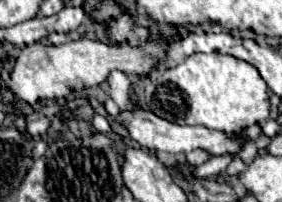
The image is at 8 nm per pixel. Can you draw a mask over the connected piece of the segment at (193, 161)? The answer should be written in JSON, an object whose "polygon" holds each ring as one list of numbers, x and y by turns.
{"polygon":[[195,149,195,151,187,153,187,155,185,155,185,159,187,159,187,163,189,163,189,165,197,167,197,165,203,165,205,161,209,161,209,159,211,159,211,155,209,155,207,151,203,151,203,149]]}

